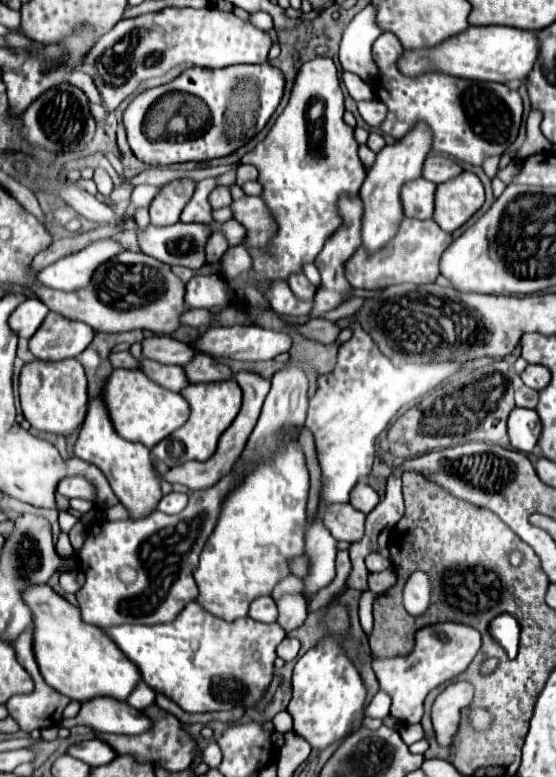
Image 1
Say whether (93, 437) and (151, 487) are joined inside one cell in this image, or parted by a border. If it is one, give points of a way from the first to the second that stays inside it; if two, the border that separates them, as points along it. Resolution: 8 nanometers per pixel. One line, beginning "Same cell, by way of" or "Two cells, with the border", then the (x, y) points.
Same cell, by way of (131, 461)

